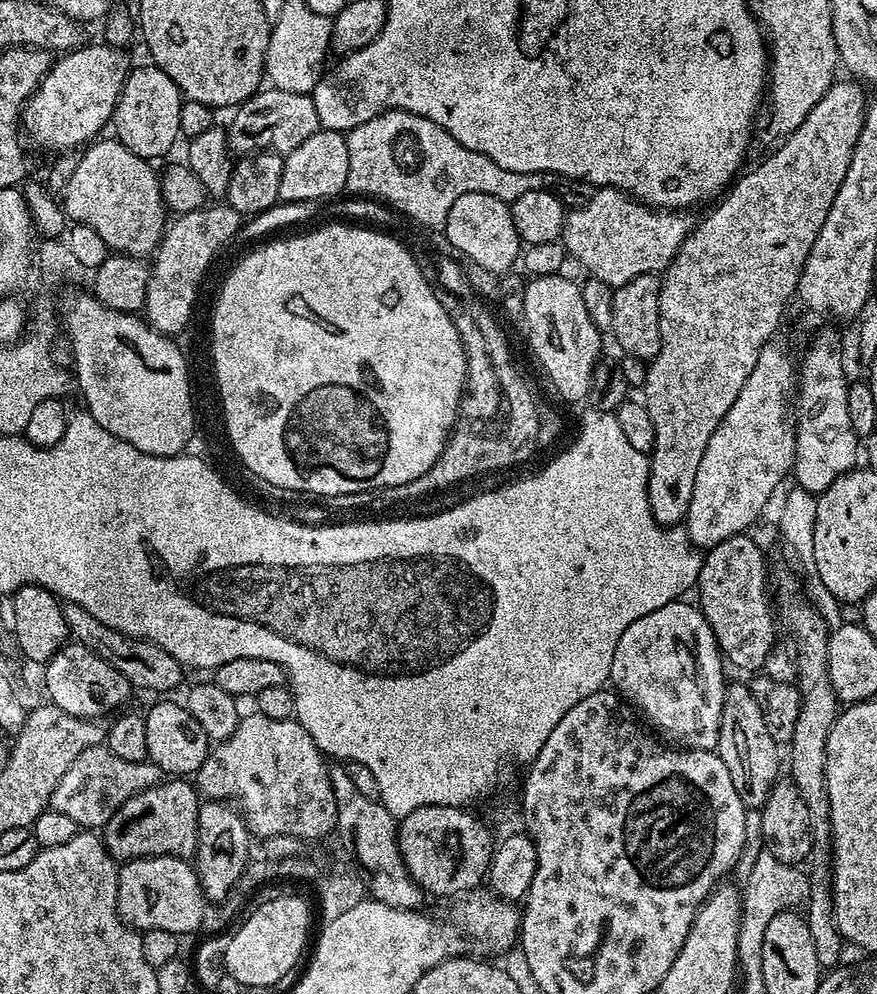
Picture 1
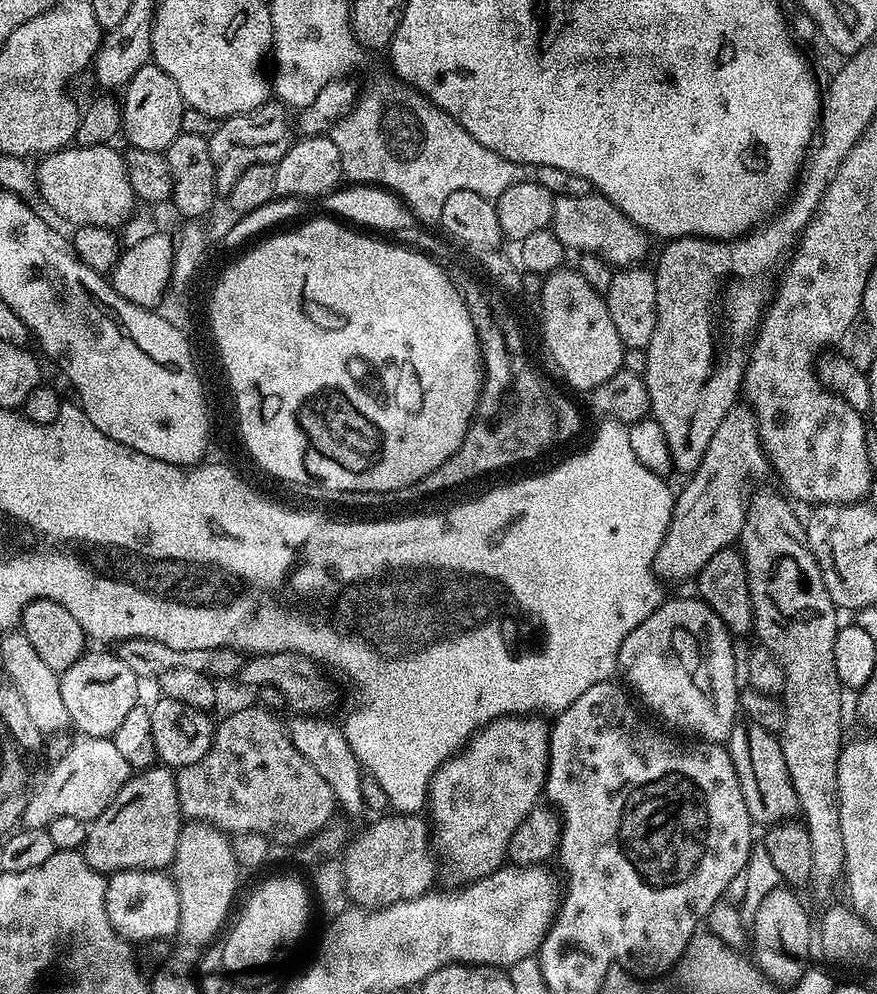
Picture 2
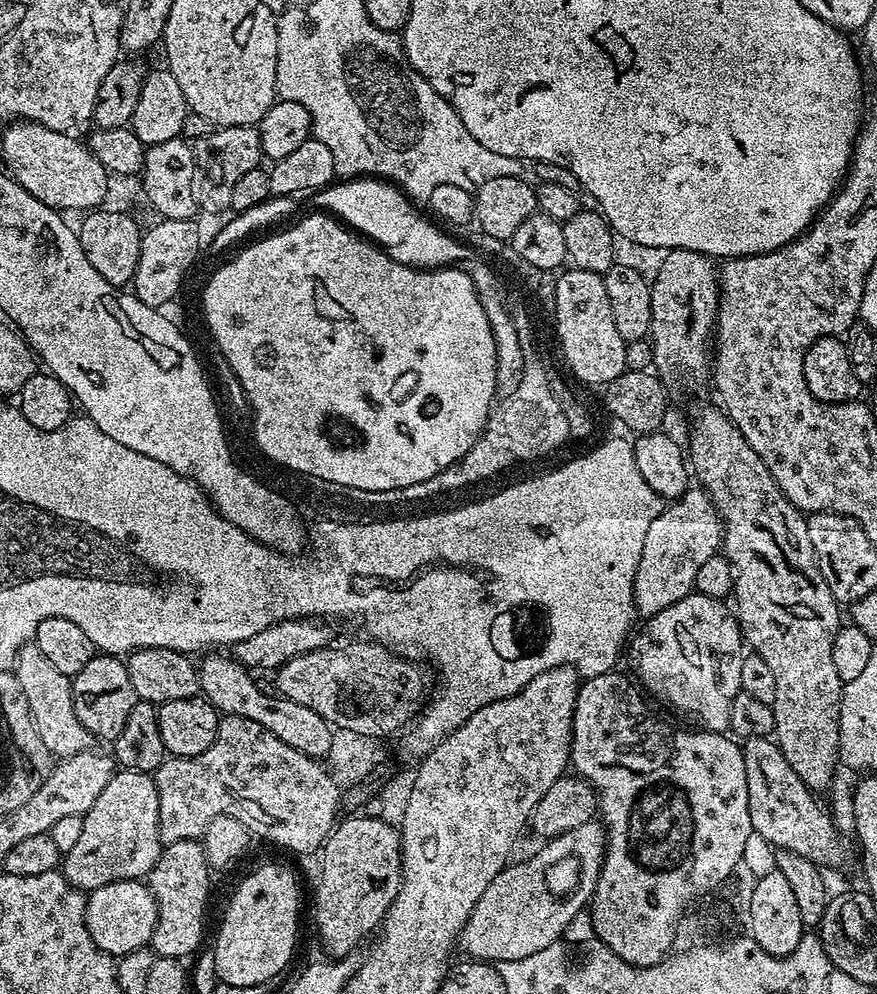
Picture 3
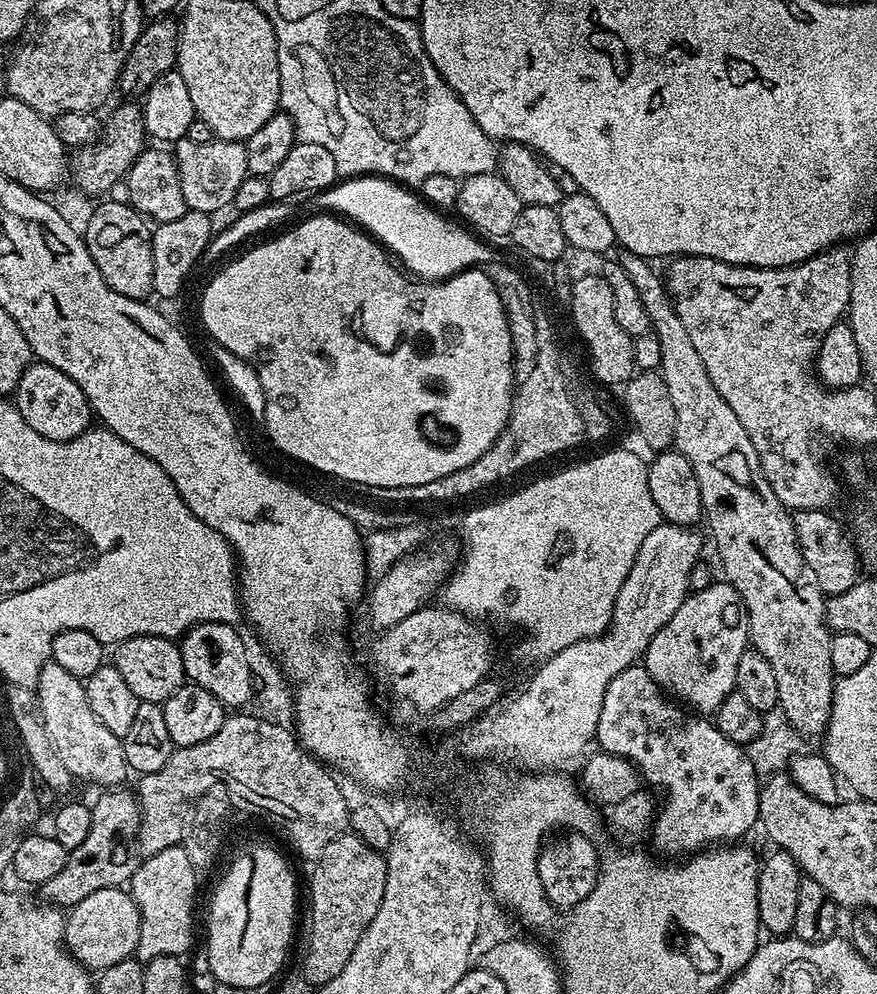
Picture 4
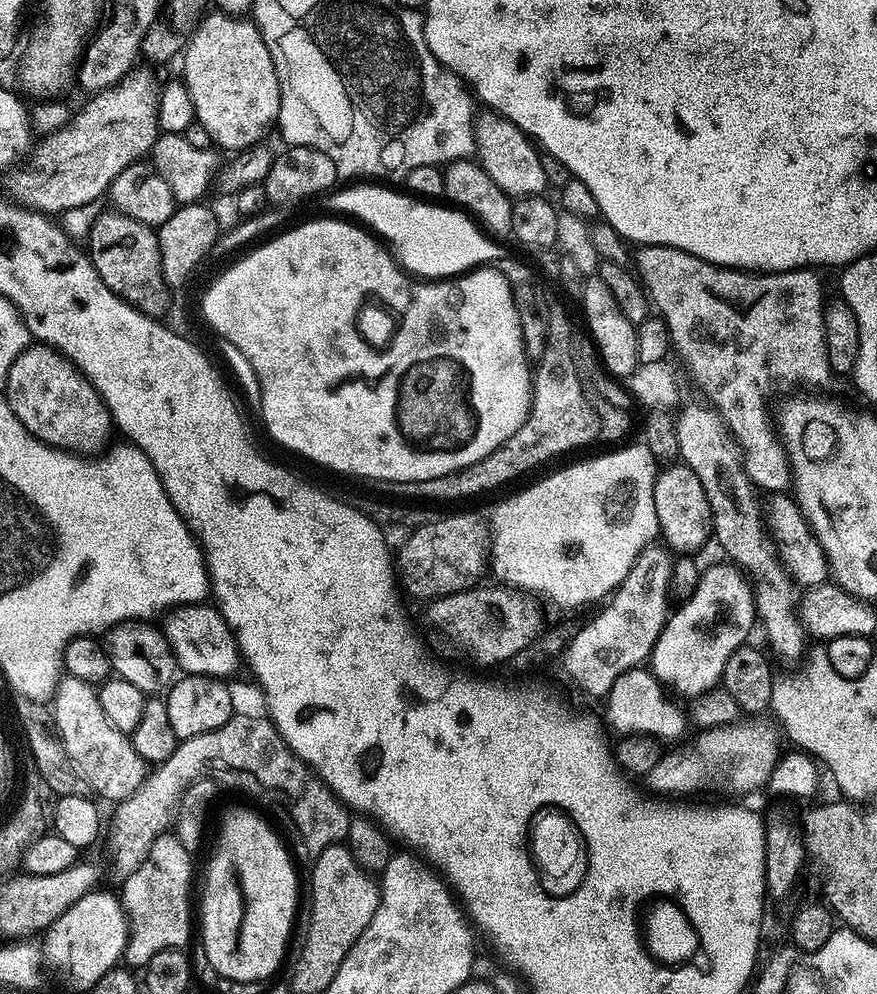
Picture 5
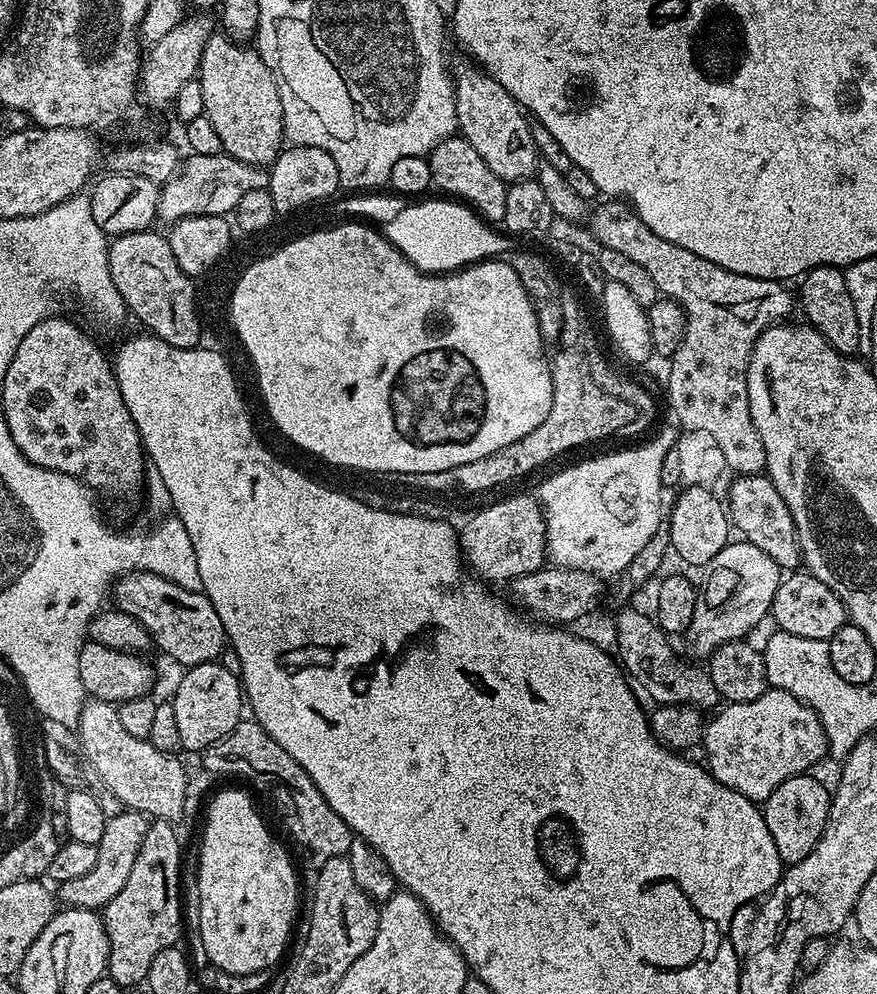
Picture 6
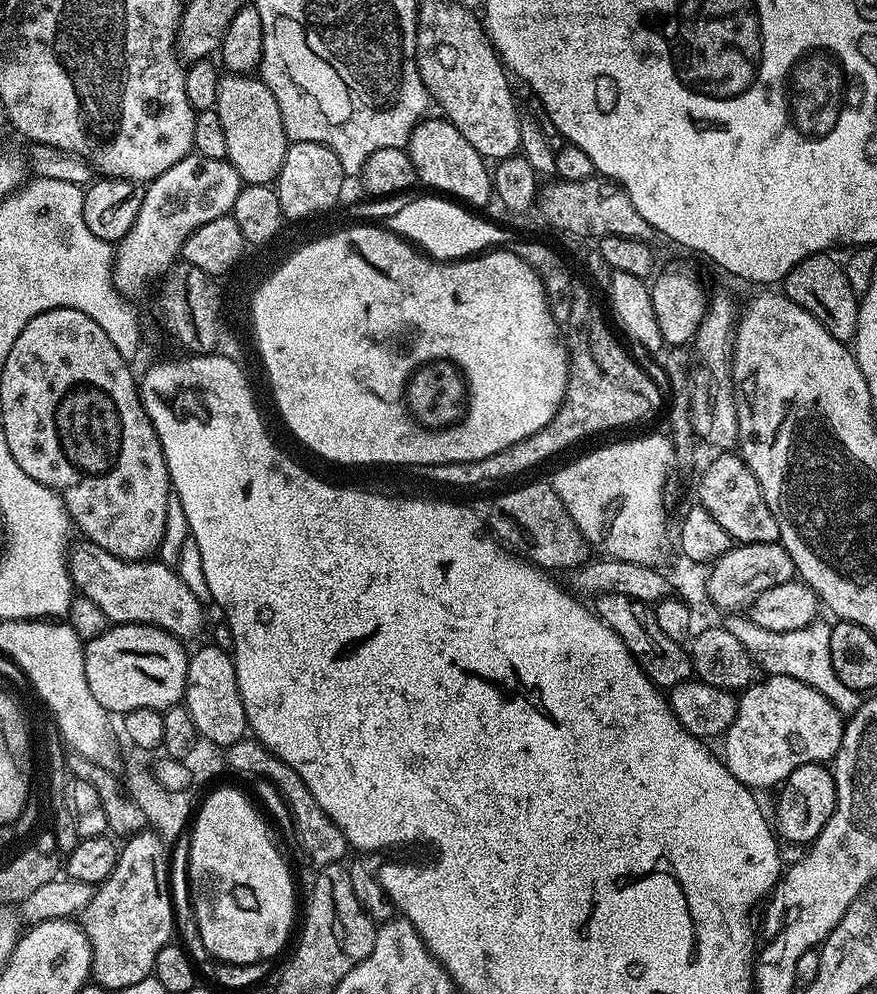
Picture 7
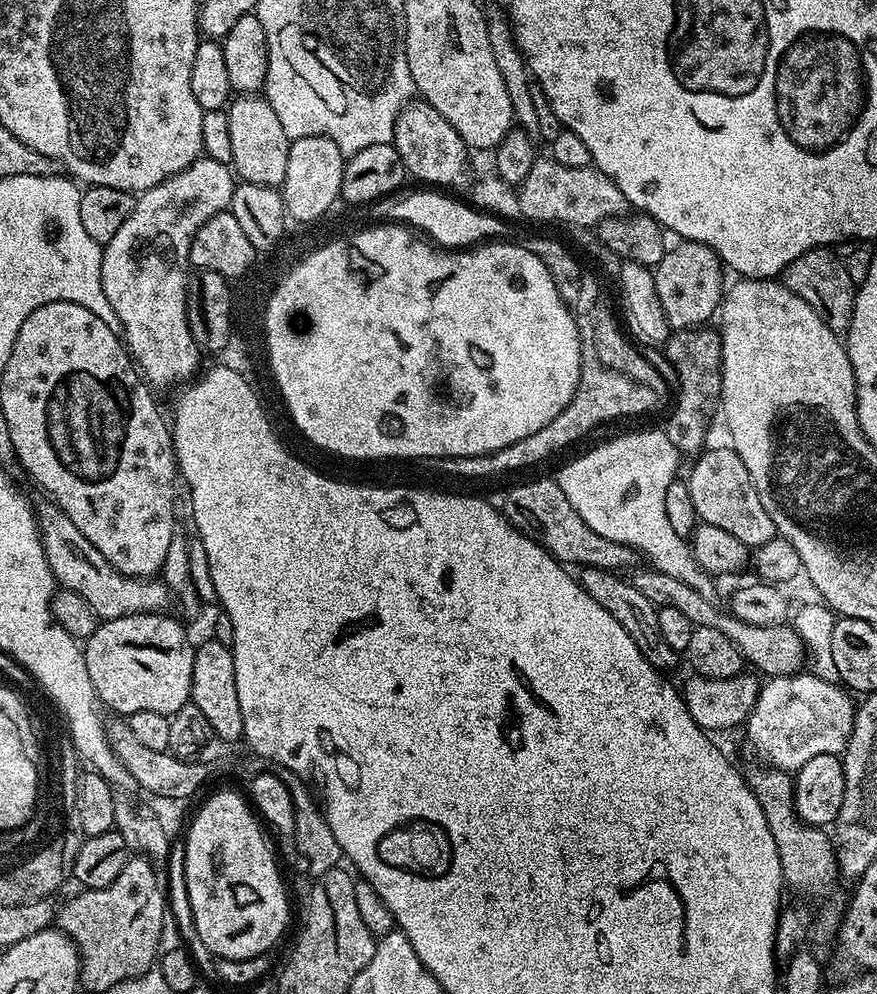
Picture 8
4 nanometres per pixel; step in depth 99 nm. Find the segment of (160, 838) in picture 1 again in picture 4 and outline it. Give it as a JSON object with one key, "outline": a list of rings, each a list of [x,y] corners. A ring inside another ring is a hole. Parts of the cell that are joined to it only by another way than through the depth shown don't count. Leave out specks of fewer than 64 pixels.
{"outline":[[[123,787],[101,791],[96,804],[91,805],[90,834],[82,846],[71,849],[66,866],[42,885],[42,896],[53,906],[71,906],[82,898],[94,894],[94,890],[106,890],[127,885],[136,872],[138,845],[136,835],[140,825],[140,805],[137,797],[123,792]]]}

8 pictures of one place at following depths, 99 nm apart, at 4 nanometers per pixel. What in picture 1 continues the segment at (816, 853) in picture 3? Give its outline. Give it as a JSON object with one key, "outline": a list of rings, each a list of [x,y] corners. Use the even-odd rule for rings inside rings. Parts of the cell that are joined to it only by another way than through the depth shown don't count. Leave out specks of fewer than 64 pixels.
{"outline":[[[729,683],[725,687],[722,722],[715,751],[720,753],[722,762],[726,762],[726,770],[730,770],[734,790],[738,790],[738,798],[742,798],[744,807],[749,810],[763,808],[770,790],[782,776],[782,748],[774,738],[770,738],[770,730],[766,730],[762,710],[758,710],[758,702],[754,702],[754,694],[748,689],[747,683]]]}

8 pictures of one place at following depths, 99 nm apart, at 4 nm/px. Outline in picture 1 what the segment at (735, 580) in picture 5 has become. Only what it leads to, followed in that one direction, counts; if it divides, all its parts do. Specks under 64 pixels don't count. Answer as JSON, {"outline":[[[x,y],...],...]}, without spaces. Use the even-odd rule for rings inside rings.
{"outline":[[[683,599],[674,600],[626,626],[622,638],[618,638],[618,650],[614,650],[610,684],[633,709],[636,707],[648,716],[654,727],[661,728],[673,740],[669,740],[673,745],[684,750],[710,752],[718,742],[722,722],[726,661],[716,644],[714,630],[710,630],[699,607],[695,603],[684,603]]]}

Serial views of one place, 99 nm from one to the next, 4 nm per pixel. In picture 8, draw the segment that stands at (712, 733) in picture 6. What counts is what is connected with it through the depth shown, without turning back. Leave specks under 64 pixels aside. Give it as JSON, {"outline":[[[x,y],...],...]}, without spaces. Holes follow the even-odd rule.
{"outline":[[[799,672],[793,676],[776,676],[767,679],[760,687],[745,724],[749,746],[755,750],[763,765],[795,772],[819,754],[841,755],[853,732],[856,704],[853,697],[833,681],[822,680],[813,672]]]}

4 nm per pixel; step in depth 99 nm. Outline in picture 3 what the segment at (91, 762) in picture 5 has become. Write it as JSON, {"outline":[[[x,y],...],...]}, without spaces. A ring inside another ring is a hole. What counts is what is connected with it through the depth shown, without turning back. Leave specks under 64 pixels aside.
{"outline":[[[34,642],[24,644],[20,648],[19,654],[16,656],[14,671],[19,685],[22,686],[22,692],[26,696],[27,705],[30,706],[32,720],[35,722],[39,737],[42,738],[42,742],[45,743],[53,757],[64,759],[89,749],[92,737],[74,714],[70,678],[60,674],[43,657]]]}

